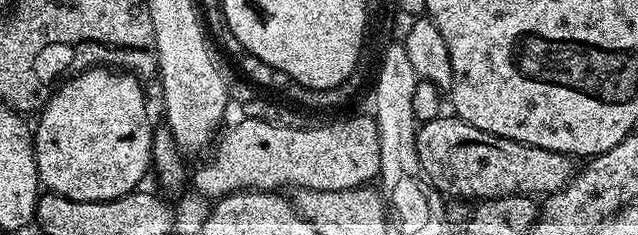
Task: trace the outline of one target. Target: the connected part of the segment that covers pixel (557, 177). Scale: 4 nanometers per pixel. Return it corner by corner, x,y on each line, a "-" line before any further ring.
439,116
419,125
419,162
432,185
447,197
500,199
517,194
559,192
576,172
575,161
560,152
502,139
470,126
457,116

